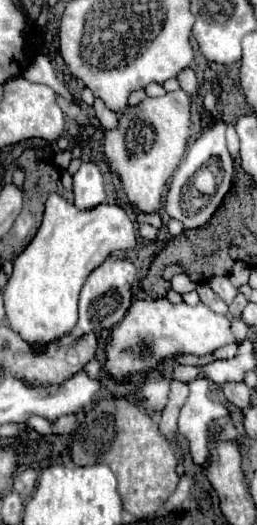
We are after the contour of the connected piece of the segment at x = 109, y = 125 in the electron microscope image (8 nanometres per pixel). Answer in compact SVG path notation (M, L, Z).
M95 99L93 109L95 109L95 117L97 117L97 121L101 123L101 127L103 127L105 131L111 131L113 127L117 127L119 113L113 113L109 107L105 107L105 103L103 103L101 99Z

